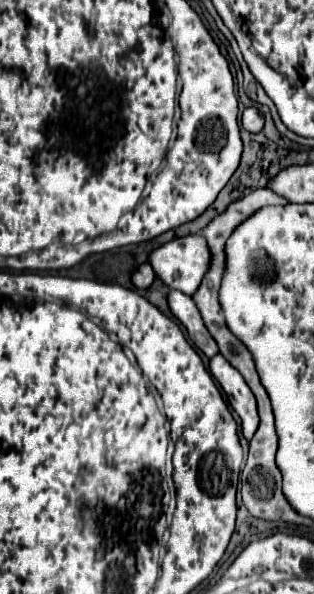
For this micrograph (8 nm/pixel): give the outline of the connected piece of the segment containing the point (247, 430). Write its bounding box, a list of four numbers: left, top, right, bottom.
[210,355,260,441]

